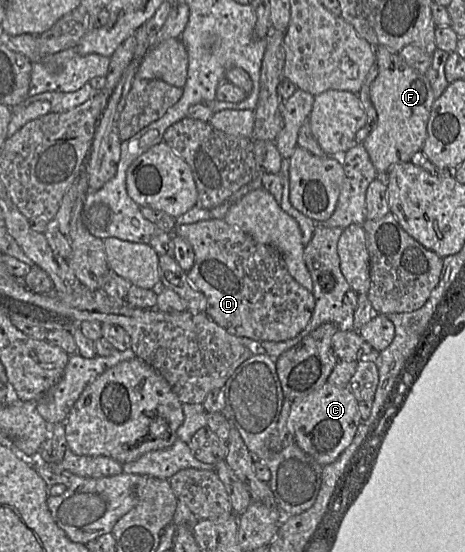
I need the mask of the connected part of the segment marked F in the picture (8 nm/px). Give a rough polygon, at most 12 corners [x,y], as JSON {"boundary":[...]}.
{"boundary":[[375,47],[377,119],[362,142],[378,175],[421,152],[425,74]]}

